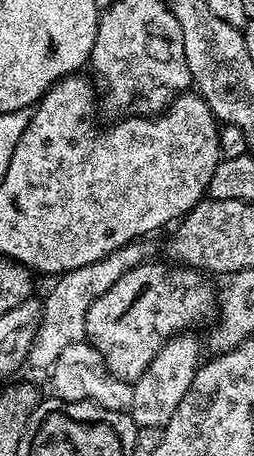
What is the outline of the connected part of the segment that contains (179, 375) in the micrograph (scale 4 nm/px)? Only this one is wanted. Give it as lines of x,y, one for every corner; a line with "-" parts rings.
193,334
174,336
169,343
163,346
163,350
159,350
159,354
153,359
151,366
147,366
147,370
143,370
140,378
132,381
131,415
133,423
137,425
138,429
145,427
164,429
165,425
169,423
171,414
175,414
175,410
179,410
179,402
183,402
183,394
187,394
203,360
196,338
189,335

